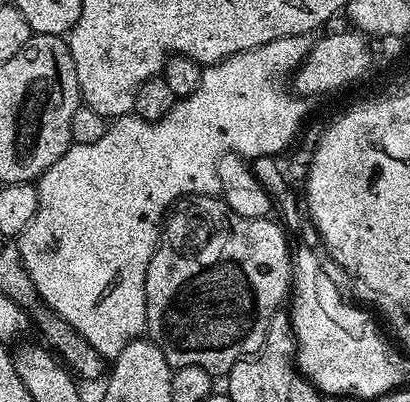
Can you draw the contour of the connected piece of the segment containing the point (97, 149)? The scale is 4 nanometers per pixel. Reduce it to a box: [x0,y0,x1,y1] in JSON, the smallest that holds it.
[18,36,310,359]

